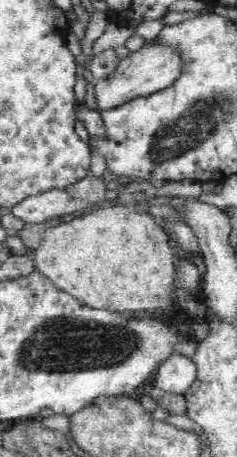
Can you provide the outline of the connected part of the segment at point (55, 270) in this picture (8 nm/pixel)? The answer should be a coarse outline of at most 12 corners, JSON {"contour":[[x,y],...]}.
{"contour":[[146,211],[46,229],[37,272],[113,312],[172,305],[174,250]]}

